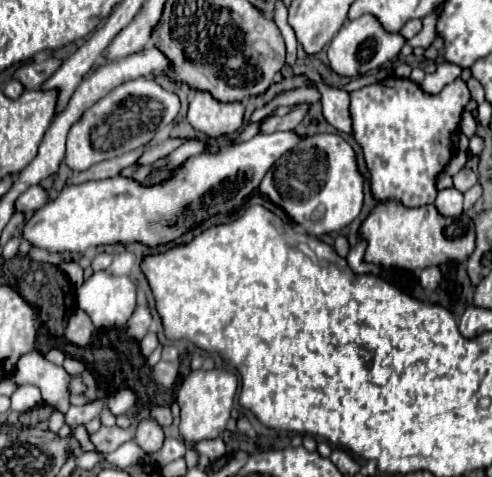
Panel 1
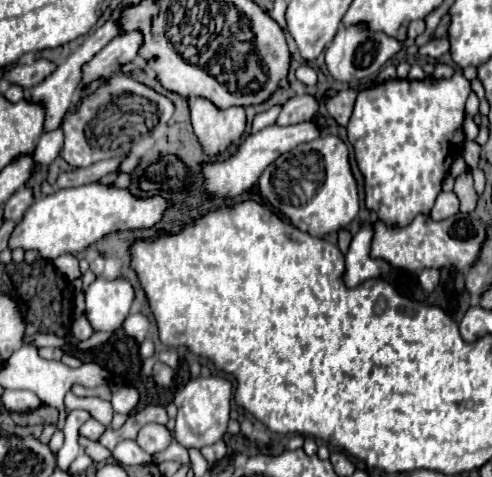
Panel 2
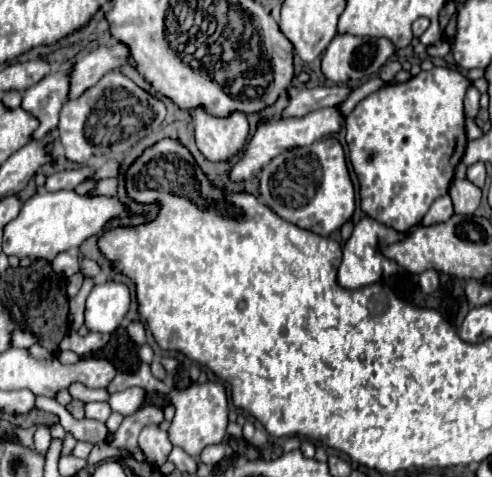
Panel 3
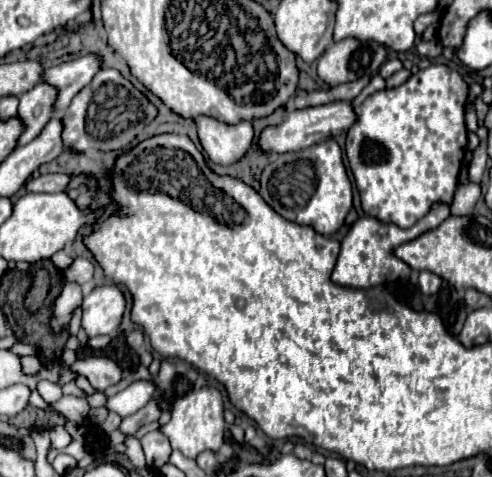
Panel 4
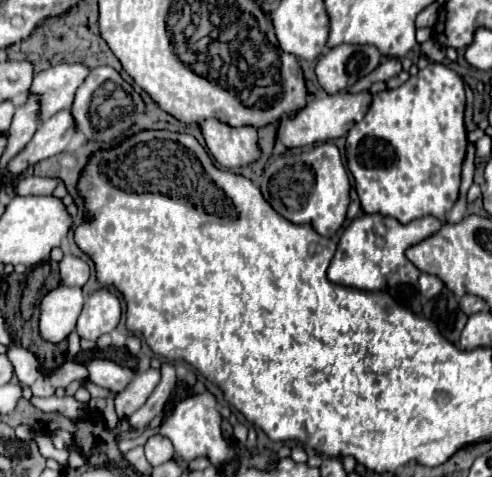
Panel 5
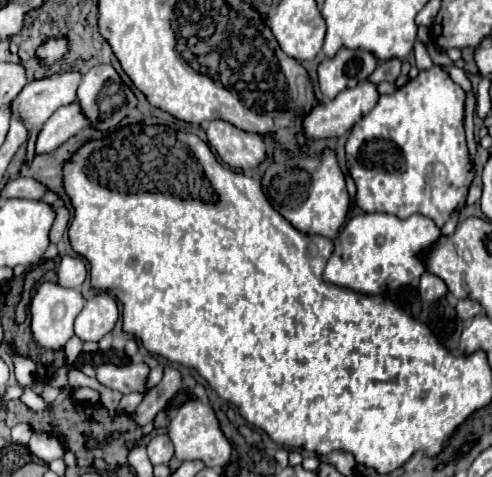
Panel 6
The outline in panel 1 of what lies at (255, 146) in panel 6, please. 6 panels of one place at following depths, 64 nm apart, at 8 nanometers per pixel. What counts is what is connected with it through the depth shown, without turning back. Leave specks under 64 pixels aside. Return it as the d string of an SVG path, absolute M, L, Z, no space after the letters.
M196 90L188 106L188 122L192 124L194 130L206 136L232 134L242 130L244 126L244 104L224 104L216 100L210 92Z

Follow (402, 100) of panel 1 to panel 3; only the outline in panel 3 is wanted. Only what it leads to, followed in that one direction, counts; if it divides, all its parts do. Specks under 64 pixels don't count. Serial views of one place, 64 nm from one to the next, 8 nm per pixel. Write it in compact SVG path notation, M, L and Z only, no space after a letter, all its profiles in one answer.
M432 68L428 72L420 72L408 82L384 84L380 90L358 102L346 118L346 142L354 172L360 180L360 206L370 218L398 232L406 232L424 218L436 198L448 194L454 166L466 148L462 104L468 88L470 80L454 68Z

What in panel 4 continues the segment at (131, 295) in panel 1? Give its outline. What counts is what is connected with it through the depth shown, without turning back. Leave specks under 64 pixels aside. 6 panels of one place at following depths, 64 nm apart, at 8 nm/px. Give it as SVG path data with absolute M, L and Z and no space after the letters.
M116 284L94 288L82 302L82 328L88 336L110 334L120 326L126 310L124 292Z

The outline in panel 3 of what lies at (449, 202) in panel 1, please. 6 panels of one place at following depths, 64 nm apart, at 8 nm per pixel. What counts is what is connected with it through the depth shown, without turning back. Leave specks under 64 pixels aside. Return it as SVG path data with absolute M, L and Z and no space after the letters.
M450 194L440 196L432 208L428 210L428 214L422 218L422 224L438 224L438 222L446 222L450 216L454 214L454 202L450 198Z

